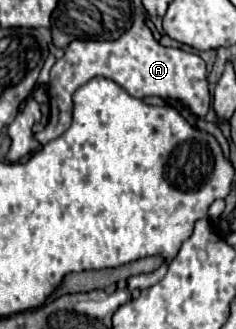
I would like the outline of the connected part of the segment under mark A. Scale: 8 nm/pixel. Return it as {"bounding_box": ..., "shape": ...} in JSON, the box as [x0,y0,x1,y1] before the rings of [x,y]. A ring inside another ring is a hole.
{"bounding_box":[35,17,211,145],"shape":[[[137,17],[133,27],[113,41],[73,41],[65,49],[65,55],[51,67],[49,81],[49,105],[51,105],[51,123],[41,133],[35,133],[35,139],[45,145],[61,137],[73,117],[73,93],[91,81],[93,77],[105,77],[123,87],[131,97],[175,97],[191,107],[199,117],[205,117],[211,95],[205,83],[205,63],[199,55],[187,53],[183,49],[171,49],[155,41],[151,29],[143,23],[143,17]]]}

